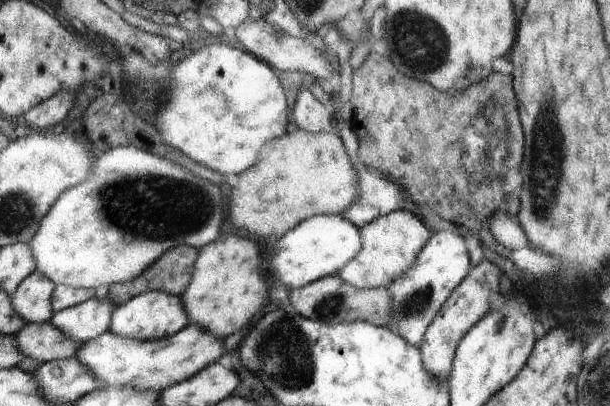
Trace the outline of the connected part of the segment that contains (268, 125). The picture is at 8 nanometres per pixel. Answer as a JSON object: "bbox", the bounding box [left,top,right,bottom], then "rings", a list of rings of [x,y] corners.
{"bbox":[154,39,288,175],"rings":[[[215,39],[196,44],[192,53],[180,59],[170,69],[170,81],[166,87],[166,103],[156,115],[154,127],[162,143],[184,153],[194,163],[212,169],[220,175],[238,175],[250,165],[254,165],[260,147],[266,141],[272,141],[284,134],[288,117],[288,105],[284,97],[284,89],[272,69],[256,59],[254,55],[230,47]]]}

